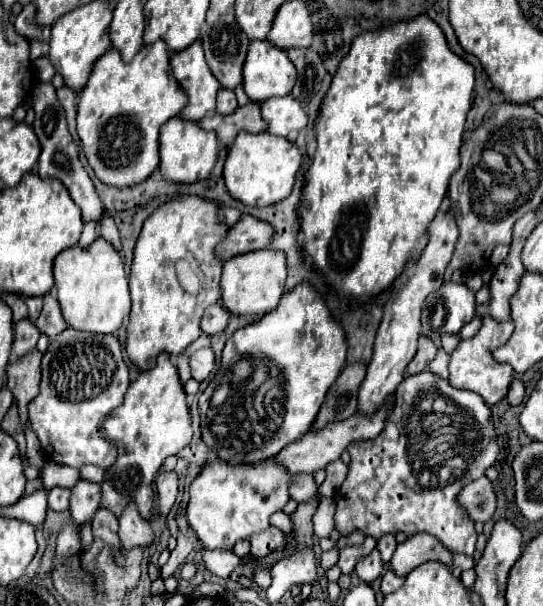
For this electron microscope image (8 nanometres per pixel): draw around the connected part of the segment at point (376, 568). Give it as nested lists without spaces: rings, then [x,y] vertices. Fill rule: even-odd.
[[[375,549],[375,551],[371,551],[367,557],[363,557],[363,559],[357,563],[355,573],[359,575],[361,581],[373,583],[377,577],[381,577],[383,567],[385,567],[385,565],[383,565],[383,561],[381,561],[381,555],[379,555],[379,551]]]

